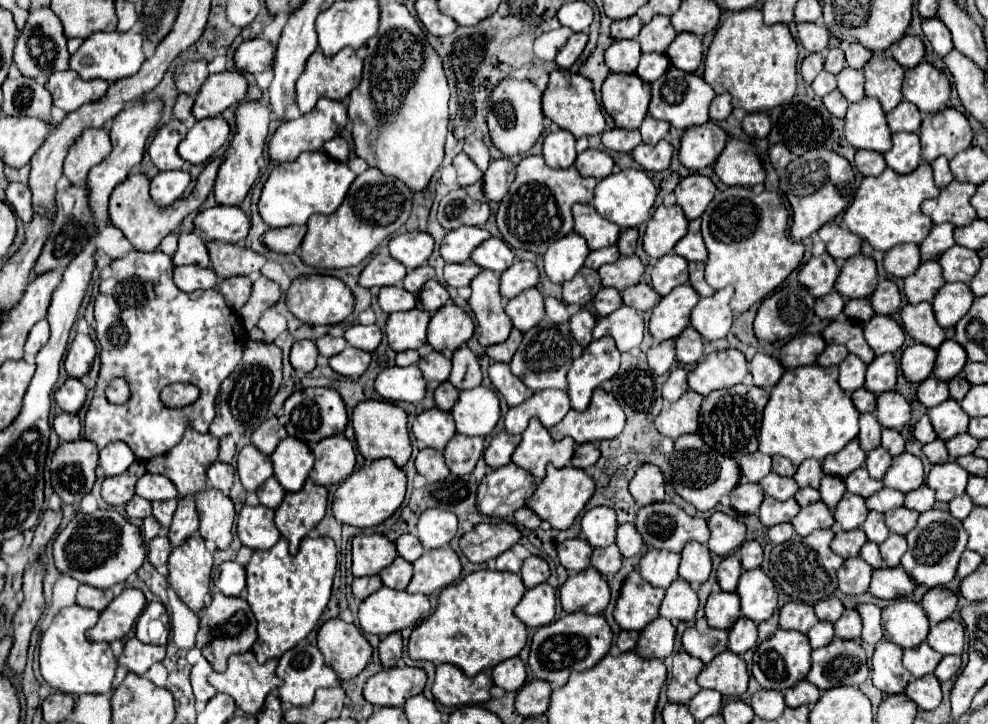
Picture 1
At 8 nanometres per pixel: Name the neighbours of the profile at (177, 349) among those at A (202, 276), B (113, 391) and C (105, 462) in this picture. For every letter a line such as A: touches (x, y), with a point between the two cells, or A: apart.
A: touches (187, 291)
B: touches (108, 386)
C: touches (125, 446)

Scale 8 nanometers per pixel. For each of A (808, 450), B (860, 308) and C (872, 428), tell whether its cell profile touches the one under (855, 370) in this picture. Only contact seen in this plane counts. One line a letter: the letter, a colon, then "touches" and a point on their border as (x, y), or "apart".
A: touches (838, 382)
B: apart
C: apart

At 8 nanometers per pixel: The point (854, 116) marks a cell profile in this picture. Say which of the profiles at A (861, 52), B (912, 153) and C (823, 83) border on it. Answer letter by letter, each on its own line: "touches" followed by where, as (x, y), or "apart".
A: apart
B: touches (891, 145)
C: apart

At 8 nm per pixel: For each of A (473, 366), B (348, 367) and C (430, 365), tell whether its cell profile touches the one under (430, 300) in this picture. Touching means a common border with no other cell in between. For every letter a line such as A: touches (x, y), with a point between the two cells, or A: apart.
A: apart
B: apart
C: apart

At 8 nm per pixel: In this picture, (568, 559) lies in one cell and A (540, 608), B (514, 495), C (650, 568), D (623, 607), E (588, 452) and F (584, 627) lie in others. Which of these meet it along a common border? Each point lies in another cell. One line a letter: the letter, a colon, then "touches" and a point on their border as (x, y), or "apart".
A: apart
B: apart
C: apart
D: apart
E: apart
F: apart

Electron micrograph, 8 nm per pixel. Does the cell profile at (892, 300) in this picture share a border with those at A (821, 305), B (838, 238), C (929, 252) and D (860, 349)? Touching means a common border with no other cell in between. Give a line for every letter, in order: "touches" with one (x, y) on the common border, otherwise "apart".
A: apart
B: apart
C: apart
D: apart

